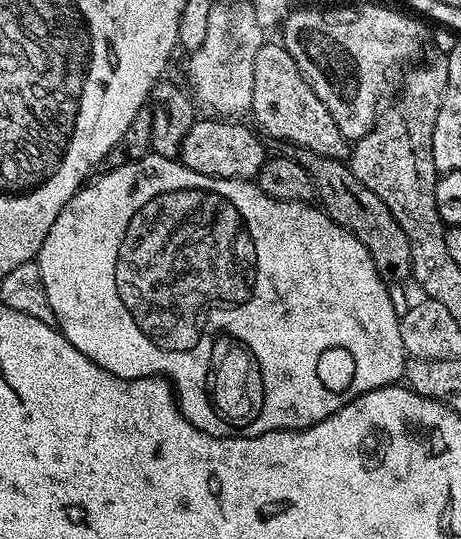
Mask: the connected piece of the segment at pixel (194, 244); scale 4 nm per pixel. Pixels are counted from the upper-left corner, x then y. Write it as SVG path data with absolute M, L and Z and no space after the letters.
M149 153L144 159L138 159L138 161L129 165L121 165L117 169L100 174L100 176L96 183L91 181L80 187L75 192L75 196L61 209L57 221L53 221L53 225L49 229L49 233L45 237L37 256L45 297L49 301L49 309L53 309L55 314L55 323L59 334L67 338L69 345L73 345L73 349L81 349L81 353L85 353L85 357L89 357L89 361L101 365L101 369L105 369L117 377L122 379L162 377L168 380L175 392L175 398L179 404L179 412L197 429L201 429L210 435L218 435L221 439L235 439L238 435L246 439L252 439L270 431L300 431L303 427L317 425L317 421L321 421L321 405L315 401L315 371L317 371L319 361L323 359L321 345L325 343L327 331L323 331L323 323L307 323L307 315L315 315L315 299L307 299L307 291L315 291L315 283L307 283L307 275L315 275L315 267L327 267L325 261L329 261L331 257L335 257L337 253L341 253L347 247L343 243L346 229L334 223L327 216L326 211L312 205L310 202L296 201L290 203L284 199L274 199L261 190L258 182L245 179L220 179L217 176L202 175L194 172L193 169L183 166L179 159L166 159L154 153Z

